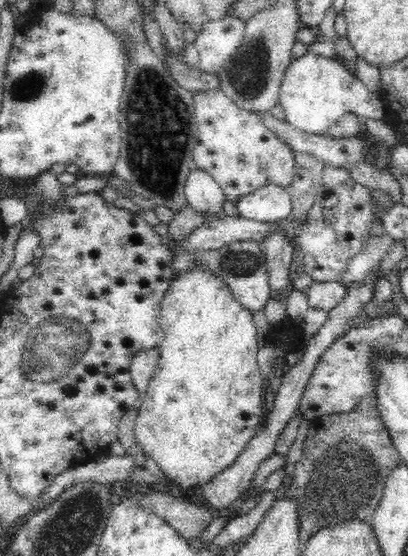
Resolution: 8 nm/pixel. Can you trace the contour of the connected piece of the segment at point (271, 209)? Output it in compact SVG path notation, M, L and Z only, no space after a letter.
M267 183L243 196L235 202L237 214L264 223L274 223L289 216L292 202L284 187Z

